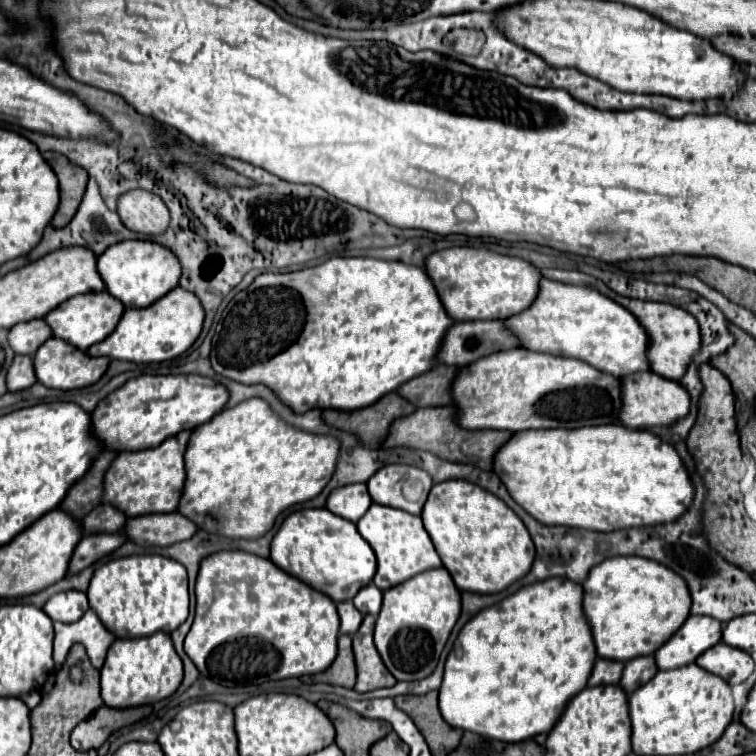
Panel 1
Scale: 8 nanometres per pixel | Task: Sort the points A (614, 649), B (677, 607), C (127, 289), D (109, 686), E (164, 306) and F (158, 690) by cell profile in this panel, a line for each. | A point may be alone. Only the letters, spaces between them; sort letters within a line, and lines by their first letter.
A B
C
D F
E

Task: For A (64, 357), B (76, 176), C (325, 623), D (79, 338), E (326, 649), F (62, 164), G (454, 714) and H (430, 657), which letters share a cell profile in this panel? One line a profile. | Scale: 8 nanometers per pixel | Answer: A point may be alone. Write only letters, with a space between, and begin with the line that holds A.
A
B F
C E
D
G
H

